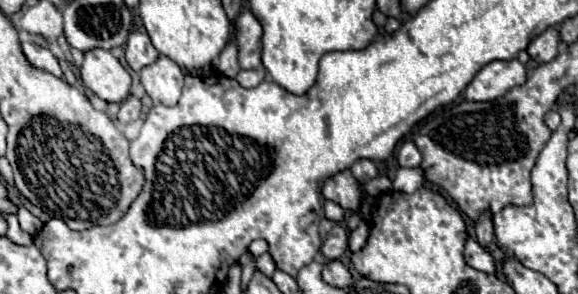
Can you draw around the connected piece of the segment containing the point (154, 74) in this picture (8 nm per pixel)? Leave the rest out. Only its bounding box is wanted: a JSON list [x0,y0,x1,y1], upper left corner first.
[139,56,183,106]

